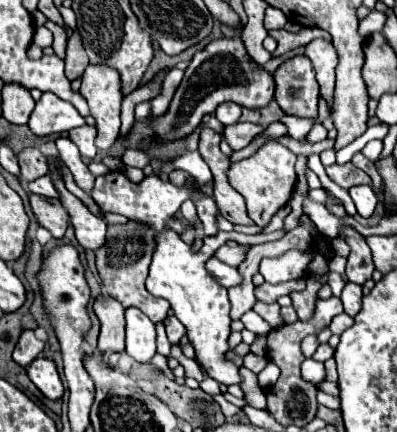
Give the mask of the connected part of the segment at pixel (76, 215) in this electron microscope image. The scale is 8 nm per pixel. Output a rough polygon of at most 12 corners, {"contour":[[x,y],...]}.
{"contour":[[55,159],[49,175],[69,211],[75,237],[83,249],[105,243],[105,219],[95,217],[65,189]]}

